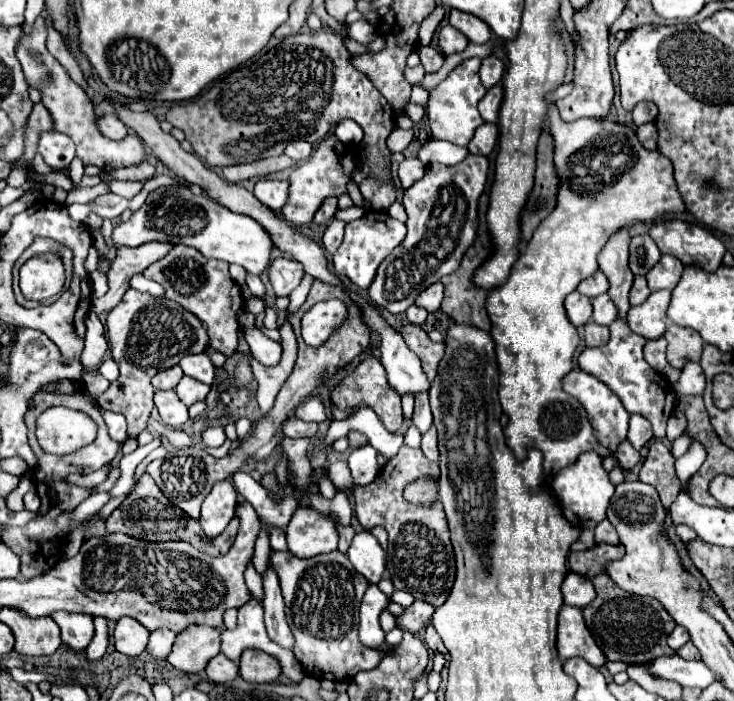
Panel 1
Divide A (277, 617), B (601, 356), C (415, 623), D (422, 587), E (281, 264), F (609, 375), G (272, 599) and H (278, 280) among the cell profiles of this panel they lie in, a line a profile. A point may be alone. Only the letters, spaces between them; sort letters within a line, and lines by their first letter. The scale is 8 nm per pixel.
A G
B F
C
D
E H

